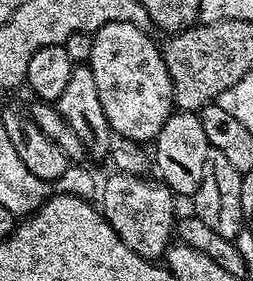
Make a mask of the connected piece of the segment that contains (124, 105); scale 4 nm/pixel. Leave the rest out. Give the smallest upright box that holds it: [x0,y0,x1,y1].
[86,21,174,143]

